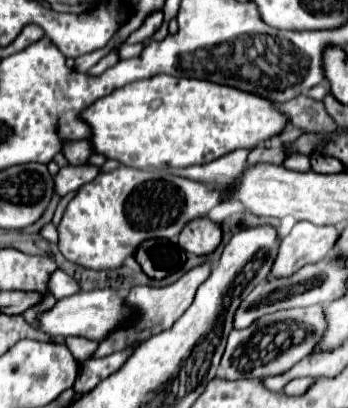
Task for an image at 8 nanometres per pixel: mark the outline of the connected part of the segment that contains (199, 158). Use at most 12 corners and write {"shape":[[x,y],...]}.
{"shape":[[170,76],[84,108],[92,152],[208,164],[286,128],[264,98]]}

